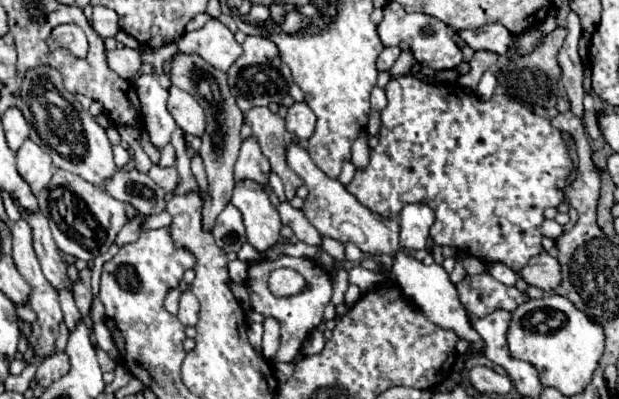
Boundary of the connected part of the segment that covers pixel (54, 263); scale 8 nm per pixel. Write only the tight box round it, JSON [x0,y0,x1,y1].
[19,210,73,292]

